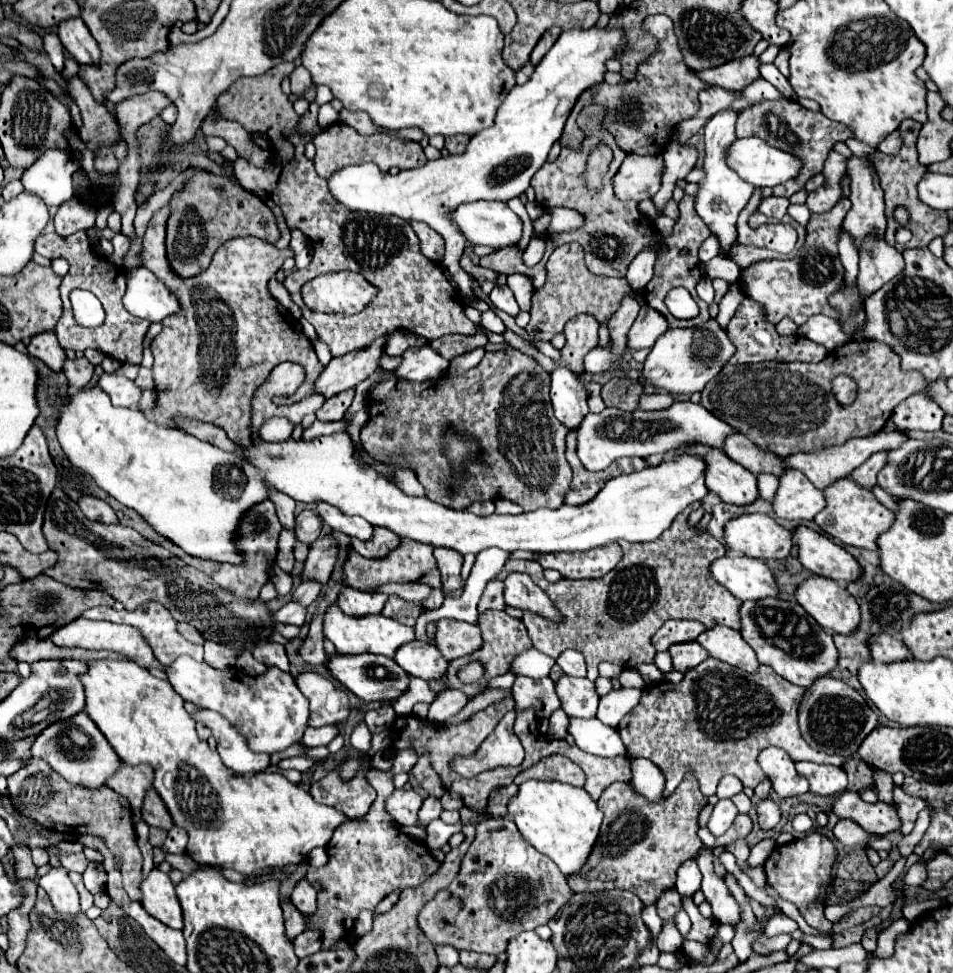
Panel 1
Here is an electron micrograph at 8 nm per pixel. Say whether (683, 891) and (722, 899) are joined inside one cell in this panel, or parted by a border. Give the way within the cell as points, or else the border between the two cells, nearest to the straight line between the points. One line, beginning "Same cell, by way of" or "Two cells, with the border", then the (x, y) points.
Two cells, with the border (695, 860), (697, 866), (700, 868), (701, 874), (703, 875), (703, 879), (701, 882), (701, 890)

